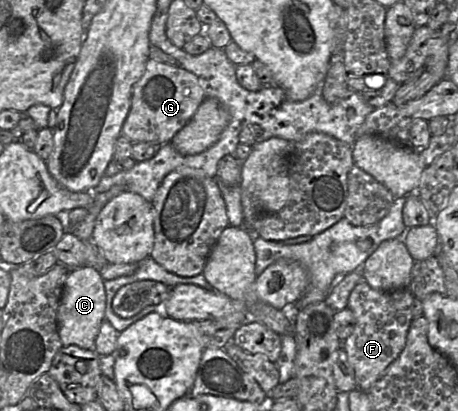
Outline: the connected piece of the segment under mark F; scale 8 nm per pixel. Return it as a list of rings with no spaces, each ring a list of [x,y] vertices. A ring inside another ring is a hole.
[[[364,279],[351,291],[347,307],[353,312],[355,326],[351,335],[342,343],[342,348],[354,369],[357,389],[368,391],[404,349],[414,318],[413,299],[409,288],[380,291],[372,288]]]

